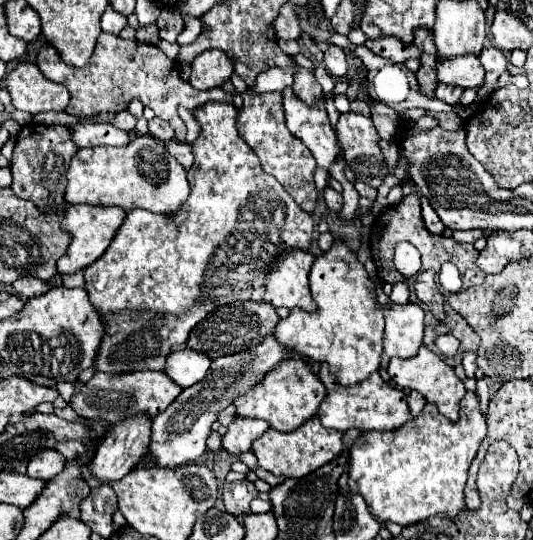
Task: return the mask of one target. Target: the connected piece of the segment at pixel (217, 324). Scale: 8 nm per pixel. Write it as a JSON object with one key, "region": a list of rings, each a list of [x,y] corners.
{"region":[[[242,301],[242,303],[232,303],[214,309],[204,321],[200,321],[194,331],[190,333],[190,339],[186,347],[202,351],[210,359],[218,359],[222,355],[234,355],[238,351],[248,351],[250,347],[256,347],[270,335],[276,327],[280,317],[276,315],[276,309],[270,307],[266,301]]]}

